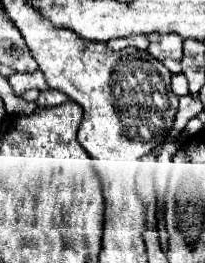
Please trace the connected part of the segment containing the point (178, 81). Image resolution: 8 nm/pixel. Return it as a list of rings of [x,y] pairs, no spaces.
[[[183,73],[173,75],[173,79],[171,79],[171,87],[173,87],[173,91],[175,91],[179,97],[181,97],[181,95],[189,95],[187,79],[185,79],[185,75],[183,75]]]

